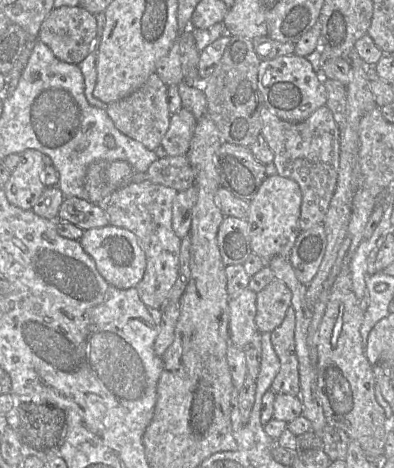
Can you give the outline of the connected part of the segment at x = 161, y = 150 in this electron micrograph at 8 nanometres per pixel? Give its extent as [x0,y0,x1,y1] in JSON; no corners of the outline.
[154,107,197,158]

